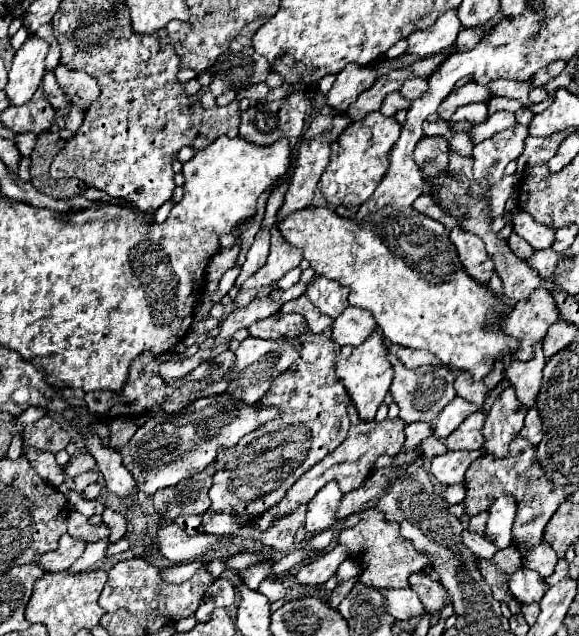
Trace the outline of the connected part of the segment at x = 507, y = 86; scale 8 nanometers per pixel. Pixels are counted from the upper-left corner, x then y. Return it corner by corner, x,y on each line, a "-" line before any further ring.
493,79
489,81
489,91
491,95
503,95
503,97
511,97
511,99
519,99
523,103
523,107
531,109
533,113
541,113
545,107
549,107
549,101
541,103
541,105
533,105
527,97
529,89
531,89
531,81
509,81
509,79

